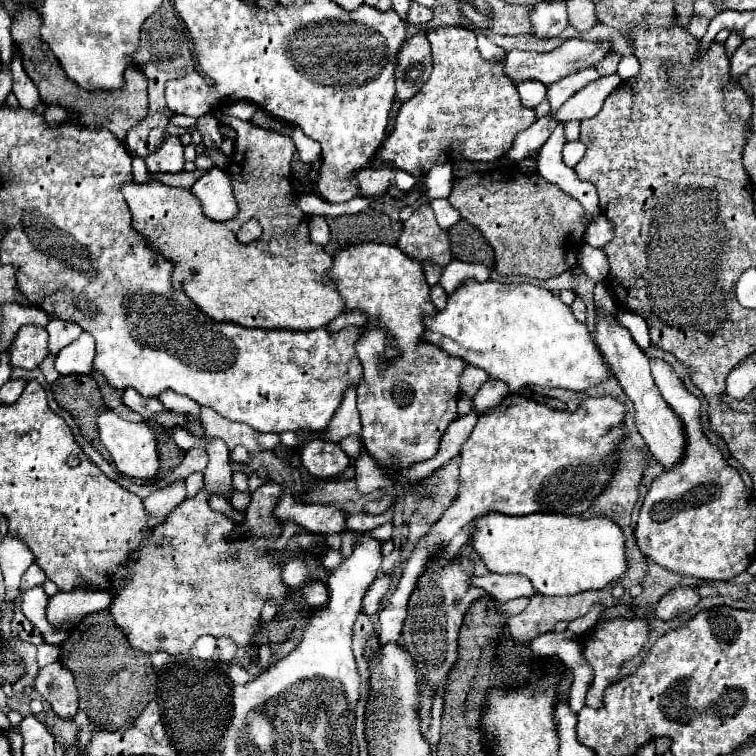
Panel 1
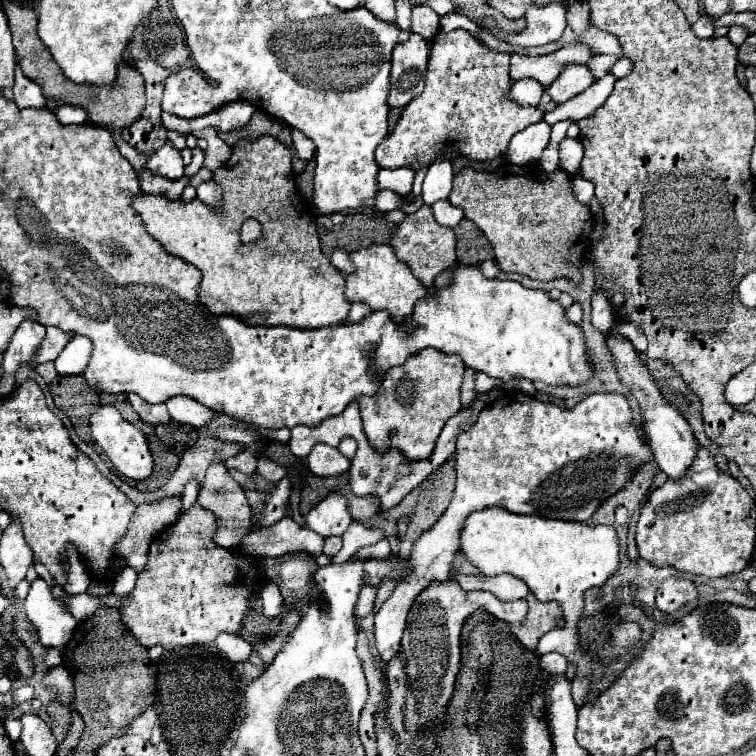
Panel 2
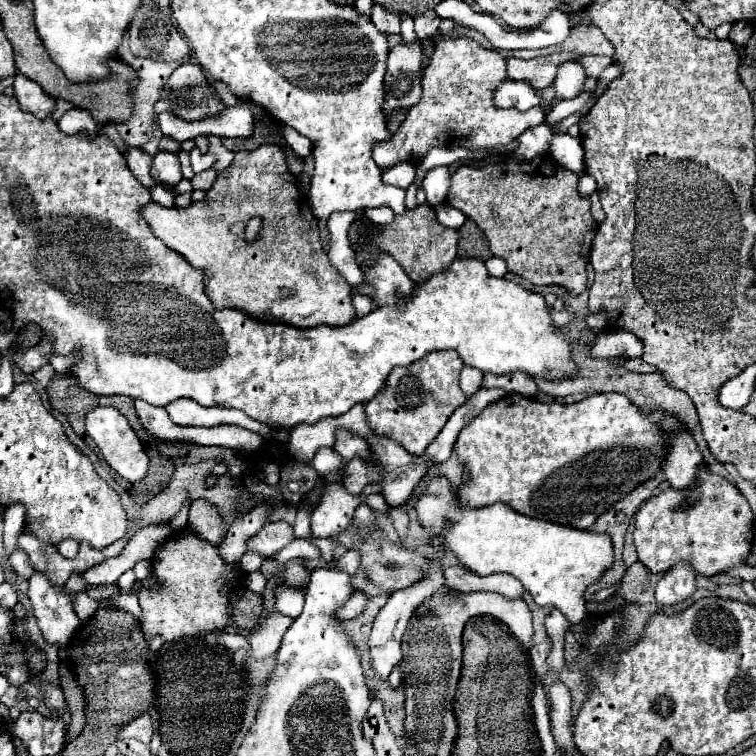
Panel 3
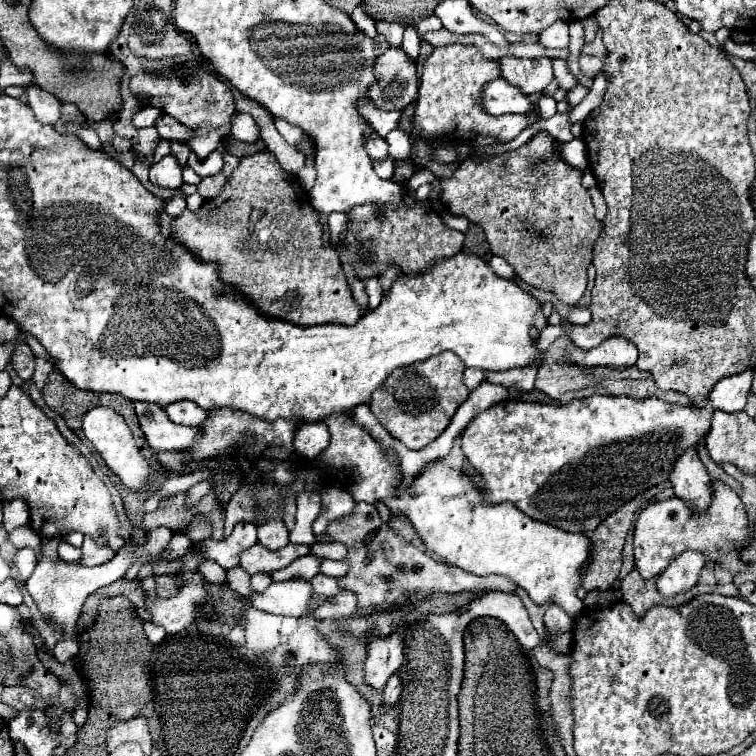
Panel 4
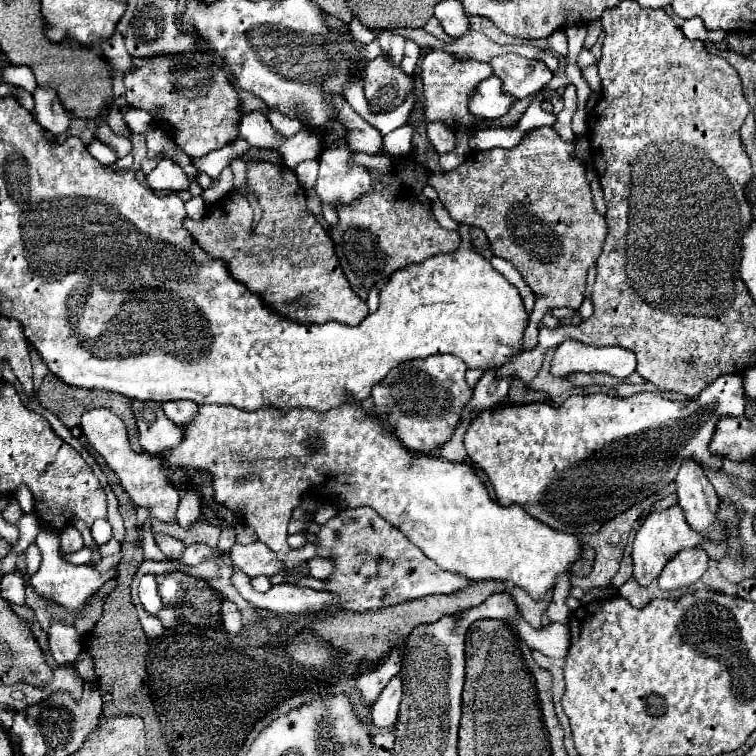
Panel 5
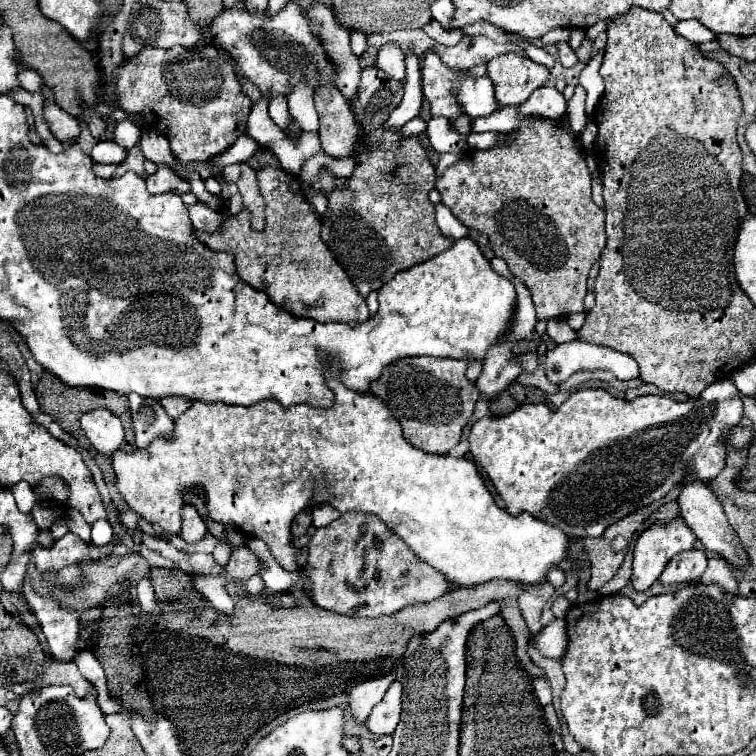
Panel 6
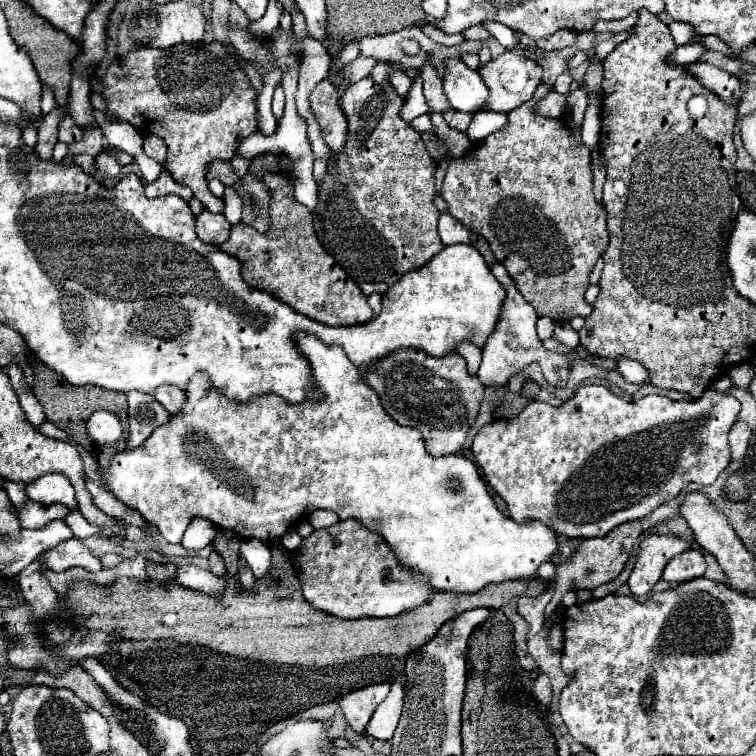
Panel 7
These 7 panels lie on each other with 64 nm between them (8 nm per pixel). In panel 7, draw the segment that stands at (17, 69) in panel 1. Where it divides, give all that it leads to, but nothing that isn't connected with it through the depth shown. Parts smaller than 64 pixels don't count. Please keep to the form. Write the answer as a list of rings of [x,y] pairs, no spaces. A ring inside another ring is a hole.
[[[64,116],[62,122],[58,124],[58,140],[60,142],[78,142],[82,138],[82,128],[70,118],[70,116]]]

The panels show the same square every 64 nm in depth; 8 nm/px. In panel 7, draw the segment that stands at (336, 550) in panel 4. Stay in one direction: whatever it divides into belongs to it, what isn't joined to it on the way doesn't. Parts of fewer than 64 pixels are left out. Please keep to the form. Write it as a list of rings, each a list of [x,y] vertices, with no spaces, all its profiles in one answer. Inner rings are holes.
[[[298,334],[298,348],[302,350],[302,354],[310,360],[312,364],[312,372],[316,378],[318,388],[322,390],[324,398],[316,404],[316,402],[302,402],[302,404],[288,404],[284,402],[280,396],[274,394],[266,394],[266,396],[258,396],[254,400],[248,402],[234,402],[228,400],[226,396],[218,394],[216,390],[208,390],[208,378],[206,374],[196,374],[190,380],[190,386],[186,390],[186,404],[182,406],[182,410],[170,418],[170,424],[160,426],[152,432],[152,436],[148,438],[148,444],[138,446],[130,452],[116,452],[110,468],[106,472],[100,472],[102,482],[108,490],[112,490],[112,494],[124,502],[126,506],[138,510],[150,524],[154,524],[156,528],[160,528],[162,536],[172,542],[178,544],[190,518],[192,516],[200,516],[210,520],[216,526],[222,528],[230,528],[234,530],[240,538],[258,538],[266,544],[281,543],[286,531],[290,530],[298,521],[306,517],[306,514],[318,510],[318,508],[326,508],[326,510],[334,510],[340,520],[355,518],[362,522],[369,530],[380,532],[384,536],[384,540],[396,550],[400,562],[404,566],[414,566],[418,568],[422,574],[430,574],[432,578],[432,586],[438,590],[450,590],[450,592],[478,592],[482,590],[482,586],[486,584],[494,584],[494,582],[506,582],[506,580],[534,580],[538,578],[538,568],[544,562],[550,562],[552,556],[558,552],[558,534],[556,530],[550,530],[550,526],[538,522],[538,520],[526,520],[526,522],[514,522],[512,518],[506,518],[494,504],[492,496],[488,494],[488,488],[482,480],[482,476],[478,474],[478,468],[472,460],[464,458],[464,456],[432,456],[426,448],[424,448],[424,440],[422,434],[414,428],[404,428],[398,422],[394,422],[386,410],[380,404],[378,394],[374,394],[374,390],[370,390],[368,384],[364,384],[364,380],[358,376],[358,370],[352,366],[352,362],[346,358],[344,350],[340,346],[328,346],[322,344],[316,336],[312,334]],[[106,410],[94,412],[90,420],[86,420],[86,428],[88,436],[100,446],[114,446],[123,431],[119,418]]]

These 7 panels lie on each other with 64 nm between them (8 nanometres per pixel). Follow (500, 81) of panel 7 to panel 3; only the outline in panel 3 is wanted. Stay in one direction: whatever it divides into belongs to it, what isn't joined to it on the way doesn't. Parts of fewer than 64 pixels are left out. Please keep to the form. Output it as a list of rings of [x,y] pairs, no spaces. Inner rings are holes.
[[[558,52],[542,58],[522,60],[508,58],[508,78],[510,80],[528,80],[536,90],[542,90],[554,82],[554,74],[562,62],[580,60],[576,52]]]

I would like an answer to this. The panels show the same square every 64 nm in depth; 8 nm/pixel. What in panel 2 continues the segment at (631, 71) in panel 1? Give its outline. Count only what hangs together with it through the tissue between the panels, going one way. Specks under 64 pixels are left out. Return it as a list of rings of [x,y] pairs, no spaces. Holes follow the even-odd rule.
[[[624,56],[624,58],[620,58],[614,66],[612,66],[612,70],[610,70],[610,74],[614,74],[616,78],[624,78],[626,74],[630,74],[630,70],[634,68],[634,64]]]

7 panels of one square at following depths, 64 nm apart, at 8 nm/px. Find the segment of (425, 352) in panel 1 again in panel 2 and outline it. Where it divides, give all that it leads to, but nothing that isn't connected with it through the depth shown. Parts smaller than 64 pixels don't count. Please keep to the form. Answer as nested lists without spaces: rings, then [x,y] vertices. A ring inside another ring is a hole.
[[[372,244],[368,248],[350,252],[350,260],[354,262],[354,272],[352,274],[344,274],[346,280],[346,298],[354,304],[354,302],[362,302],[368,304],[372,312],[376,310],[386,310],[390,312],[390,320],[394,324],[404,324],[412,312],[414,312],[414,304],[422,298],[426,298],[428,288],[418,282],[418,278],[414,278],[410,266],[406,266],[406,262],[398,260],[398,256],[394,254],[394,248],[388,244]],[[424,348],[410,356],[402,366],[384,372],[376,394],[358,398],[370,446],[374,446],[374,450],[390,450],[390,446],[394,446],[396,450],[402,450],[402,456],[408,462],[430,458],[442,426],[460,410],[464,370],[462,358],[444,354],[436,348]]]

